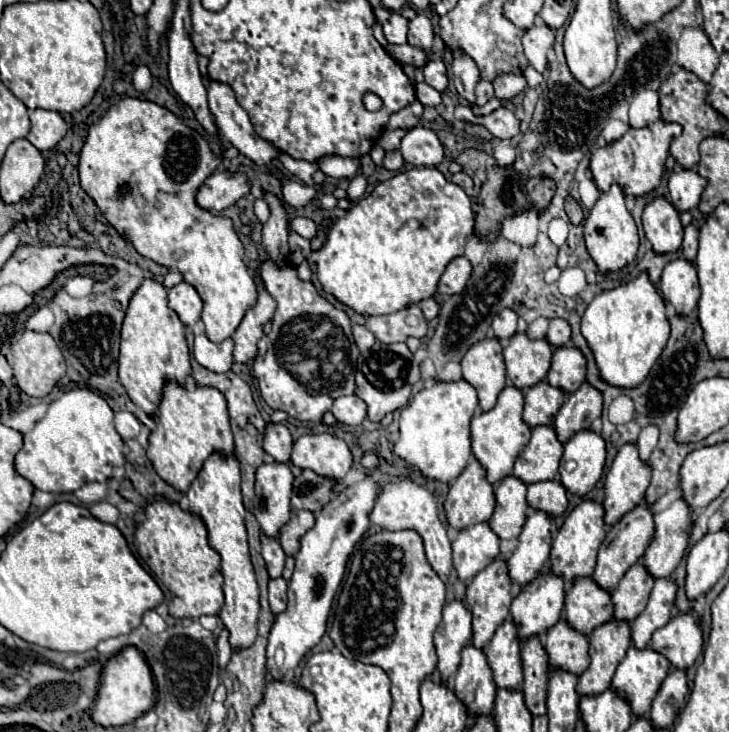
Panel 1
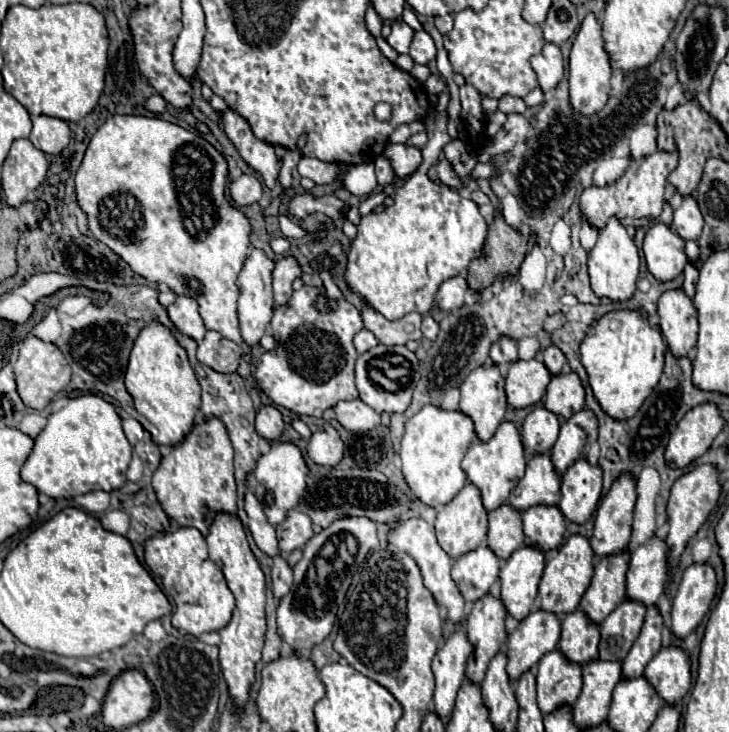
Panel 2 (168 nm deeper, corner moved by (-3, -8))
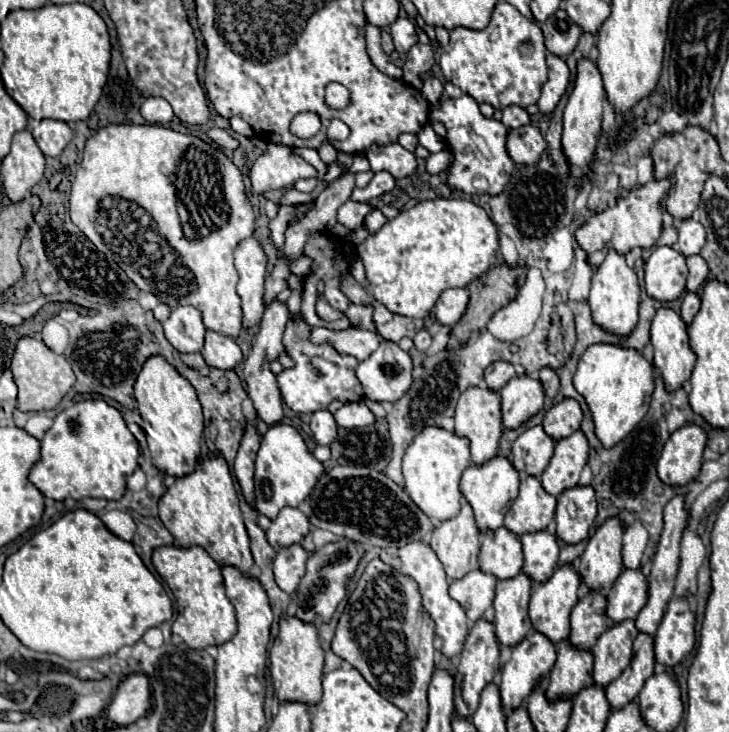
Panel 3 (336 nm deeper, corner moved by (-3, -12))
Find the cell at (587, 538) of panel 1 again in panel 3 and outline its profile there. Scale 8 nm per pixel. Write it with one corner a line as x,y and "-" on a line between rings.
573,564
557,566
555,572
549,576
549,580
539,582
531,590
531,604
529,604
529,618
535,630
543,632
551,642
561,642
565,636
569,636
569,614
571,608
577,604
577,592
581,586
581,576
573,568

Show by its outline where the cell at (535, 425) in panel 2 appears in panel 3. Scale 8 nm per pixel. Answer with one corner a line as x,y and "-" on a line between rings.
541,424
527,428
513,442
513,466
519,472
541,476
553,456
553,448
555,448
555,440
543,430

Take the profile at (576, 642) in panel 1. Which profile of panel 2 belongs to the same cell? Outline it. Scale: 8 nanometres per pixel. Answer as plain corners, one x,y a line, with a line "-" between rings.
559,650
549,652
541,658
537,666
537,704
543,714
551,714
561,706
573,706
573,702
579,698
581,692
581,666
575,662
569,662

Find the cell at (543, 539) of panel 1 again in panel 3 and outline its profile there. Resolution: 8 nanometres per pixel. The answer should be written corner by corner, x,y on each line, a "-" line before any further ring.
521,572
513,578
499,580
495,592
495,634
501,644
521,642
529,630
531,620
527,620
527,604
531,594
531,578

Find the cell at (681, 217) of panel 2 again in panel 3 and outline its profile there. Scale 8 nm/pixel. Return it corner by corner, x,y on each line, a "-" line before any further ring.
685,218
679,222
677,228
679,240
675,244
675,248
683,254
683,256
691,256
691,254
699,254
699,250
705,244
705,228
703,224
699,224
693,218

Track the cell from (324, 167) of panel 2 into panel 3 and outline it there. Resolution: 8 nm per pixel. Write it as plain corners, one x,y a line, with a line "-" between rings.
269,144
269,150
251,166
251,194
281,190
299,178
317,178
317,170
303,158
291,154
289,146

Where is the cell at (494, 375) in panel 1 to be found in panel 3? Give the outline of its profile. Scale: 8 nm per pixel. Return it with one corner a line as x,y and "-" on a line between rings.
467,388
463,396
459,398
457,410
455,410
455,432
459,436
469,438
471,442
471,460
473,464
483,464
491,456
497,454
497,444
503,432
501,424
501,396
491,388

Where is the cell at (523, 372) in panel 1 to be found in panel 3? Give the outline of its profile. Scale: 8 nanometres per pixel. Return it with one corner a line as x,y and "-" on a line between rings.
527,374
511,378
501,388
499,394
501,394
501,412
505,428
517,428
533,414
537,414
545,402
543,386
539,384
539,380

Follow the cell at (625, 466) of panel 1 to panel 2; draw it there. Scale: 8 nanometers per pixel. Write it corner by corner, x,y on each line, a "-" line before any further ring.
629,474
619,476
619,480
611,486
611,492
597,508
593,536
589,538
597,556
613,556
627,550
635,500
635,480
631,480

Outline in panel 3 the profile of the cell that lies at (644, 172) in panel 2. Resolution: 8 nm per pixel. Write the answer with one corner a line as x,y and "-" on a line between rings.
669,176
663,180
651,180
643,186
631,188
625,198
617,198
613,206
603,212
591,214
575,232
579,246
587,252
591,266
599,266
607,256
609,248
615,248
619,254
627,254
631,248
651,248
661,234
661,214
667,202
667,192
671,188

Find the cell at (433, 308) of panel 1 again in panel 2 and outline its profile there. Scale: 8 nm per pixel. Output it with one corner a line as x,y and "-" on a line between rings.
425,314
425,316
423,316
421,332
423,332
423,338
427,338
427,340
435,340
435,338
437,338
439,326
437,326
437,322
435,322
435,320
433,320
429,314

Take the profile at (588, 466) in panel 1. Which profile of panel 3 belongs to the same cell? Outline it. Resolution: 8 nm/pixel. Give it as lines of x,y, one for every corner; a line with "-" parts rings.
575,486
557,496
557,538
577,544
589,536
589,528
597,516
595,490
591,486

